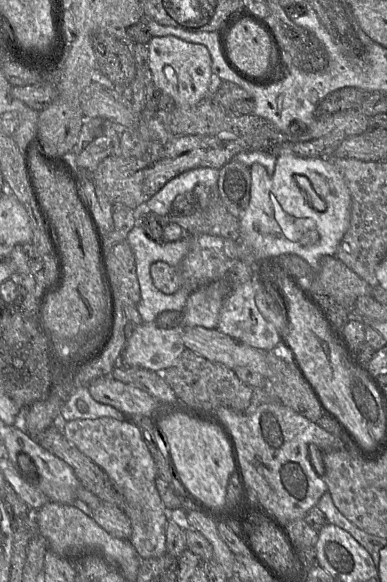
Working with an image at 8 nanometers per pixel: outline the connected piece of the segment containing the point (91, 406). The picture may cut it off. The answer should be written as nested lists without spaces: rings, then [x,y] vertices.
[[[78,387],[63,405],[59,421],[60,424],[75,419],[97,419],[110,417],[125,420],[127,417],[116,408],[95,401],[87,387]]]

